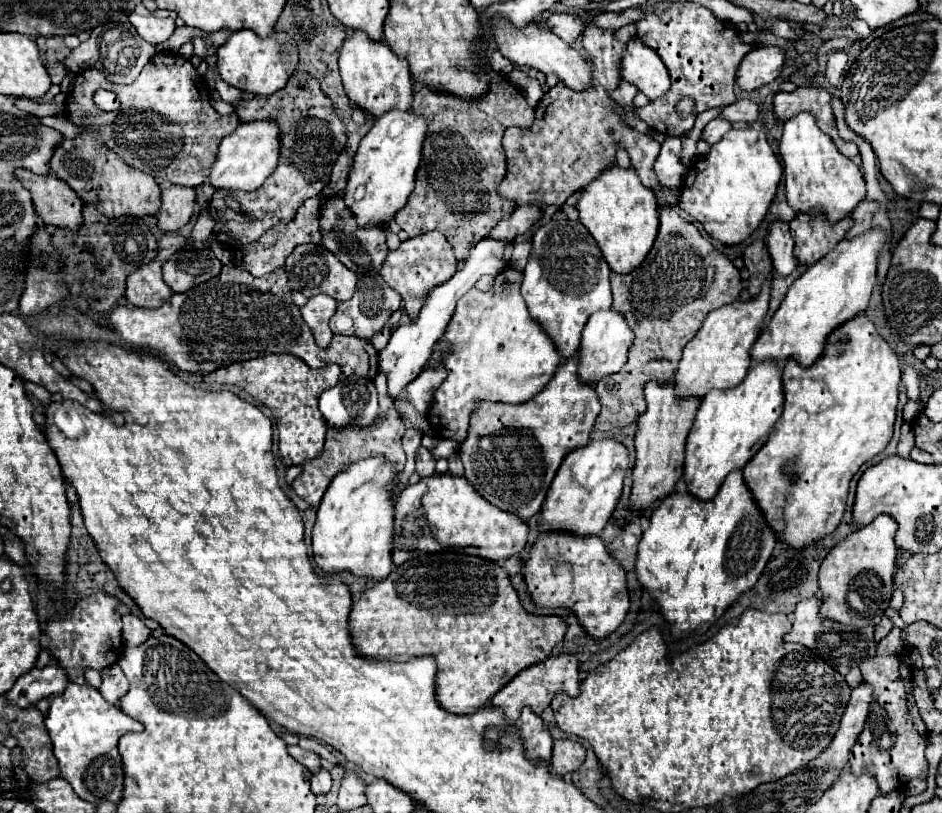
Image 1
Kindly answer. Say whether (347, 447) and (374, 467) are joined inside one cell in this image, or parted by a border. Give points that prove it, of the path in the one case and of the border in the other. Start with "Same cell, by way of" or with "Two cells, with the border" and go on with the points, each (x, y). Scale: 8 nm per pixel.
Two cells, with the border (337, 474), (337, 472), (343, 471), (347, 464), (379, 454), (385, 455), (389, 460), (394, 460), (394, 463), (397, 463), (398, 469), (401, 470)

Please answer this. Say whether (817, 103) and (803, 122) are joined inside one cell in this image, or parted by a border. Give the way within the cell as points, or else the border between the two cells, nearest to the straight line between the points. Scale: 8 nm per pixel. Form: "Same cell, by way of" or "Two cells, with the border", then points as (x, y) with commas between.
Two cells, with the border (783, 123), (786, 119), (797, 115), (799, 112), (809, 111), (816, 117), (818, 127), (821, 127), (821, 130), (825, 131), (834, 140), (836, 145)

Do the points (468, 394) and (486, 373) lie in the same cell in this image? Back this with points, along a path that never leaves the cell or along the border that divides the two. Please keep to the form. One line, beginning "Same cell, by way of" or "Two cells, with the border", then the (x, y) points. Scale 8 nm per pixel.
Same cell, by way of (474, 382)

